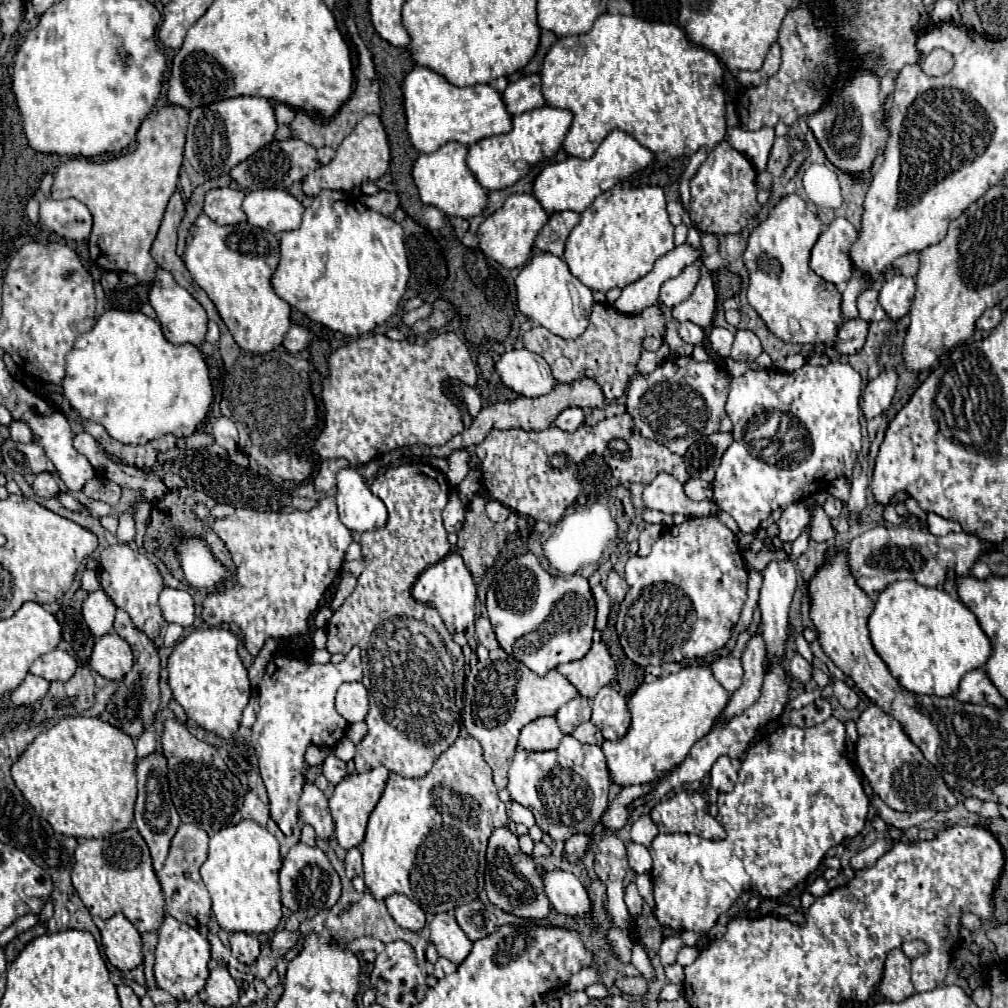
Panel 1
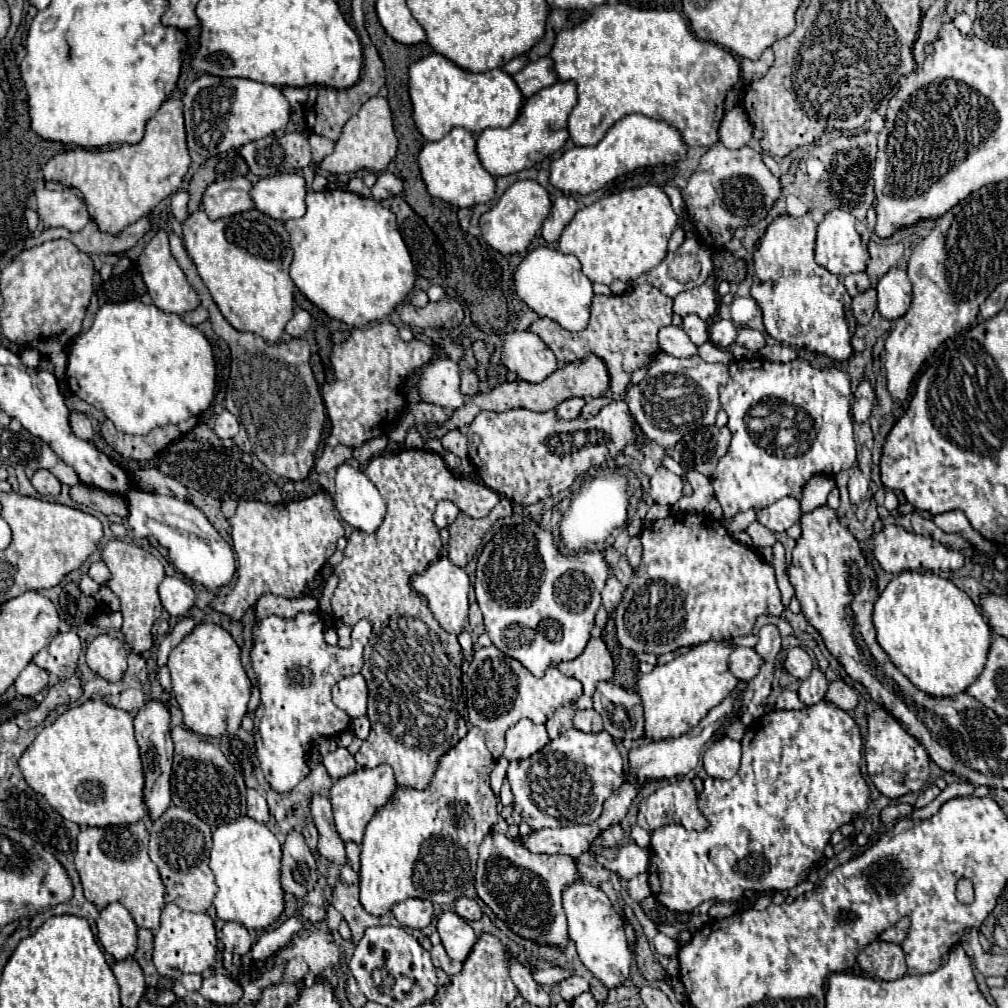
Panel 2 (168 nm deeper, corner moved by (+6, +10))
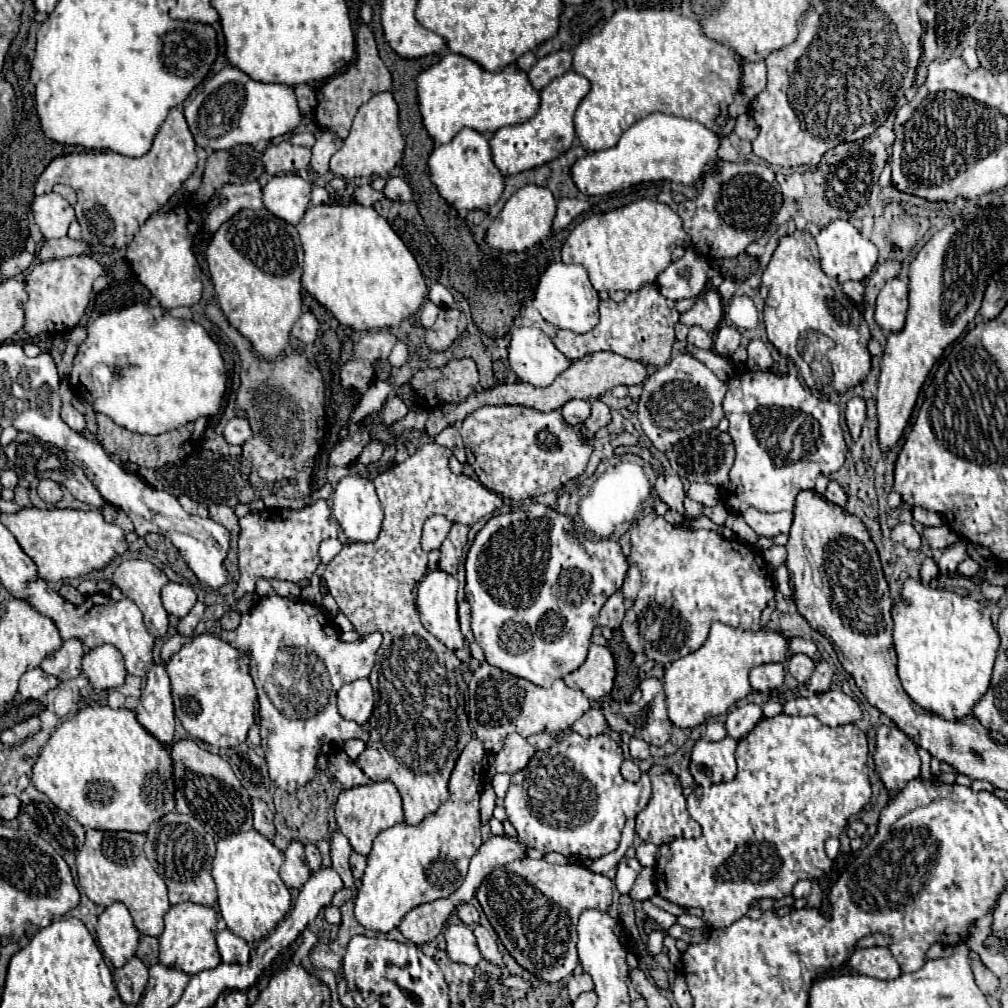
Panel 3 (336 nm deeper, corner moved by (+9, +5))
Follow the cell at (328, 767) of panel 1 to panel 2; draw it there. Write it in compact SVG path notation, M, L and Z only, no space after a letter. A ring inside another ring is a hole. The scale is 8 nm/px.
M337 748L335 752L329 752L323 758L323 764L325 764L325 768L327 768L327 772L331 774L333 780L339 780L339 778L353 774L357 770L355 758L347 752L347 748Z

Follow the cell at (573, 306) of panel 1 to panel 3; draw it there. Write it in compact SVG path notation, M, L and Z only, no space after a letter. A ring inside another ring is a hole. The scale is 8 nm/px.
M554 261L540 275L532 305L546 321L556 325L558 329L568 329L572 333L588 333L598 323L598 301L598 293L592 287L582 265L566 265L562 261Z

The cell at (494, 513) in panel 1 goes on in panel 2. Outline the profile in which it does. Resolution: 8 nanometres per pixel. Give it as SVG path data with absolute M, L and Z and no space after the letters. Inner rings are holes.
M403 450L393 456L377 456L363 470L367 478L377 486L381 496L387 500L387 514L381 528L373 534L355 530L349 536L347 548L343 550L343 560L333 568L333 574L339 578L335 594L331 598L333 614L337 626L349 624L355 626L361 618L373 622L373 634L365 648L365 664L361 674L369 686L369 710L371 734L355 754L355 760L361 768L375 768L379 764L389 764L395 770L399 786L425 790L437 770L441 754L447 754L461 738L467 734L467 724L457 710L461 696L461 646L457 636L445 632L439 622L433 618L427 602L411 588L411 576L423 572L431 560L441 552L439 530L433 522L435 504L439 500L453 500L461 512L475 518L485 518L499 502L499 494L483 484L477 484L467 478L455 476L443 458L427 450ZM419 714L425 714L425 720L419 720ZM423 724L423 726L421 726Z

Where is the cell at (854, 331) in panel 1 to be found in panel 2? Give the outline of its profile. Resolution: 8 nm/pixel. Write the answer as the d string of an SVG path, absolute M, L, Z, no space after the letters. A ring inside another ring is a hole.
M873 278L873 284L869 290L865 290L865 294L857 294L853 298L853 316L855 316L857 324L869 324L869 320L877 308L875 284L877 284L877 278Z

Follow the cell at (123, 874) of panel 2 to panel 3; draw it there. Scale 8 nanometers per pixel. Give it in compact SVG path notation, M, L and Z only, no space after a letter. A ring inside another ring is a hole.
M86 831L86 841L80 853L76 855L78 883L96 905L112 905L116 901L124 903L134 919L134 925L140 933L158 937L164 929L164 913L170 909L166 883L152 869L150 861L144 855L144 833L128 831Z

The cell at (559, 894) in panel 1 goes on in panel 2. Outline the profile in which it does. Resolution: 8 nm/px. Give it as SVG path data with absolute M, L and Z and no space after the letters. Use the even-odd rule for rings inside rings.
M579 880L563 892L563 906L569 920L569 938L575 942L581 962L607 990L619 988L631 972L631 952L627 946L623 920L615 912L611 900L601 888L595 888L587 880Z

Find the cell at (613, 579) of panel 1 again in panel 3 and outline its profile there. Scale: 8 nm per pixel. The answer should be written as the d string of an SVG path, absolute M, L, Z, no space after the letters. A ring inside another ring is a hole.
M616 591L612 597L608 597L608 601L604 603L602 611L600 611L600 619L598 619L598 627L610 627L610 629L618 629L624 617L624 597L622 591Z

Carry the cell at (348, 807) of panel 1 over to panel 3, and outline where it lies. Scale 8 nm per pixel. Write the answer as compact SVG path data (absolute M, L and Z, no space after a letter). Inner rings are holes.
M378 781L370 785L358 785L352 789L346 789L338 795L336 801L336 825L342 835L350 841L352 849L360 855L368 855L374 837L378 831L394 827L396 823L404 823L404 813L402 813L402 799L394 783L390 781Z

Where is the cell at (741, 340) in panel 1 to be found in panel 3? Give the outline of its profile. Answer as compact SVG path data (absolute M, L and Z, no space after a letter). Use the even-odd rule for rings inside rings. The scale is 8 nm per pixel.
M752 339L746 349L748 349L748 369L750 371L770 369L772 357L770 357L770 351L766 349L766 345L760 339Z

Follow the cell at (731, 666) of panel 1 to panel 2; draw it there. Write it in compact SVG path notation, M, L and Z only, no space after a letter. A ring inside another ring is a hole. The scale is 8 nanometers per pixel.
M737 646L729 656L729 668L739 680L749 682L751 678L757 676L757 672L761 668L761 656L753 648Z

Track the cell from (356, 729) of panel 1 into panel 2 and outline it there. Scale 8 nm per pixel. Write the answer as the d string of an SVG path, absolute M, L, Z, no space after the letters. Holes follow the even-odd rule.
M361 716L361 718L355 718L353 722L351 722L351 732L357 736L357 738L367 738L367 734L370 732L370 721L367 716Z

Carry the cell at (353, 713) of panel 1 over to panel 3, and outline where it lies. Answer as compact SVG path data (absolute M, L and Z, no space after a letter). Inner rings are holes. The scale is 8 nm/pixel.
M356 679L338 691L338 713L356 723L366 723L374 709L374 695L368 679Z

